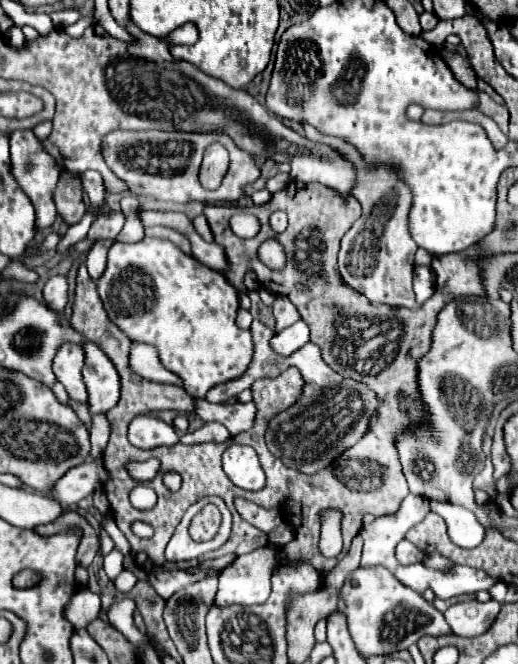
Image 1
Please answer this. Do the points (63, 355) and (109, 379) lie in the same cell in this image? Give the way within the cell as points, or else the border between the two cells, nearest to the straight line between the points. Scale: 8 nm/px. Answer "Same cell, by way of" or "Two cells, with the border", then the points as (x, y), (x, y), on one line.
Two cells, with the border (79, 347), (84, 352), (84, 366), (81, 374), (88, 396), (86, 403)

